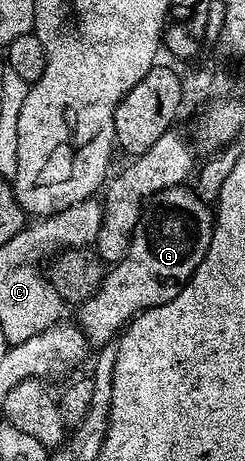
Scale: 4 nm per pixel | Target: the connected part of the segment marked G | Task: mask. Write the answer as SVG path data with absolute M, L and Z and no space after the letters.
M190 186L165 188L150 197L143 207L140 230L134 233L126 259L118 261L107 271L98 289L91 292L89 298L83 300L77 309L79 312L76 323L86 336L87 345L101 346L111 343L139 312L176 298L178 291L193 278L194 271L208 254L208 246L214 233L214 217L211 205Z

